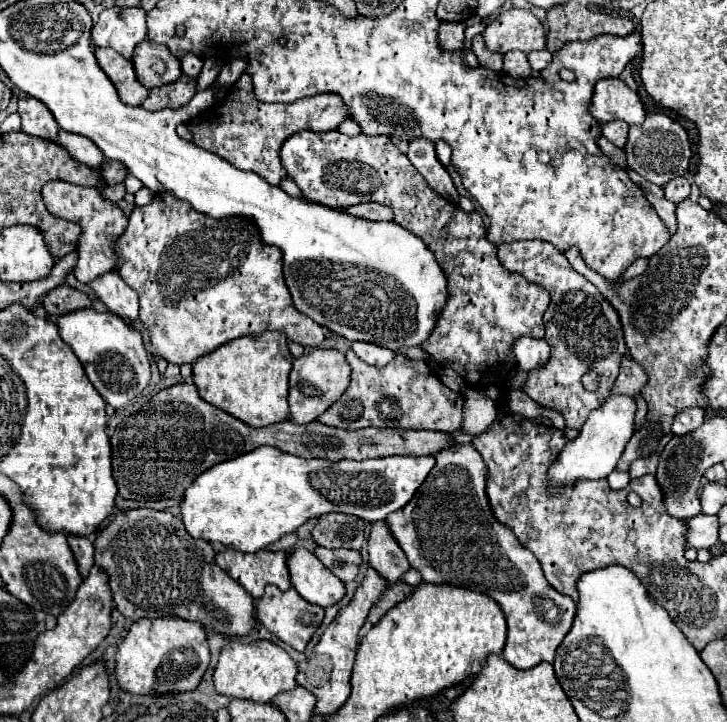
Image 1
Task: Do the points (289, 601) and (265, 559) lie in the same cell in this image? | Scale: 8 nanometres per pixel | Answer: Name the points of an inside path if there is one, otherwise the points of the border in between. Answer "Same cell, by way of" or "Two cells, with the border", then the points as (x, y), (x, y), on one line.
Two cells, with the border (255, 600), (261, 599), (264, 589), (269, 584), (276, 586), (282, 591), (287, 591), (292, 587)

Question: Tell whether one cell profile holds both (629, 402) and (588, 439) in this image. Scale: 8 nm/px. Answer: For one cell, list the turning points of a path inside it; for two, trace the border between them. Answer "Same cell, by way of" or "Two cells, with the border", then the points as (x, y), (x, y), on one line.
Same cell, by way of (613, 428)

